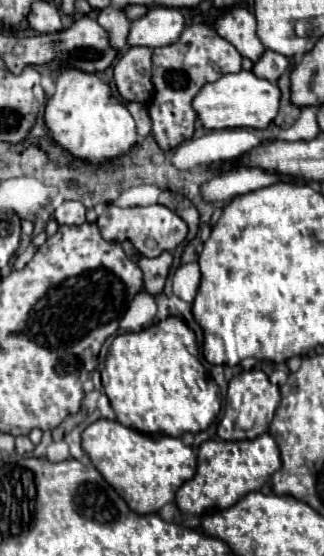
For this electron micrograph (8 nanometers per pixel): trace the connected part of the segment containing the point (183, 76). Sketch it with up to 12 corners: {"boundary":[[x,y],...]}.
{"boundary":[[205,24],[153,50],[151,132],[163,150],[193,136],[193,98],[243,56]]}

